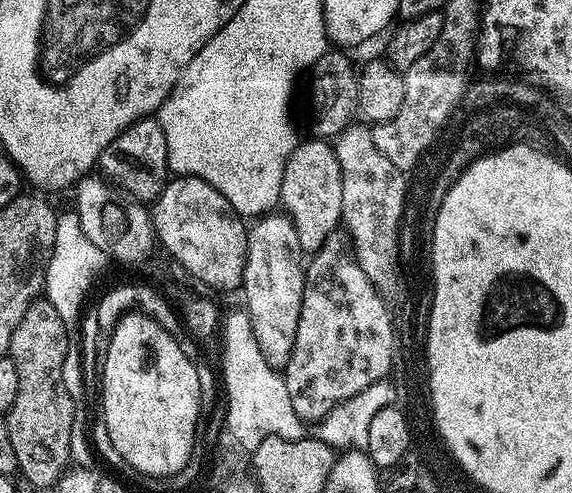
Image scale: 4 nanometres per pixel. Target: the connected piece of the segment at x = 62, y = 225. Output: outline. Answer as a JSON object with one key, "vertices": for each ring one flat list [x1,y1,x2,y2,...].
{"vertices":[[74,210,63,211,57,216,57,229,54,233,53,252,47,262,44,297,53,304,67,334,81,334,79,316,81,306,102,272,107,256,89,238,81,228,80,216]]}

